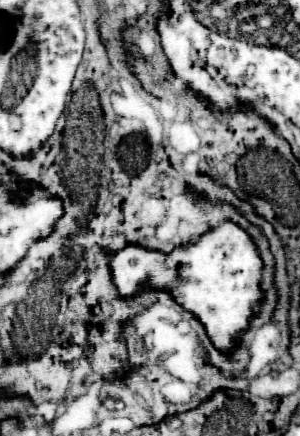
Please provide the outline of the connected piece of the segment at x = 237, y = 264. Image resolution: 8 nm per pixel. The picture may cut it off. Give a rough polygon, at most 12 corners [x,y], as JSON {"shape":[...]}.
{"shape":[[220,223],[168,255],[130,245],[120,297],[172,291],[226,353],[260,299],[256,247]]}

